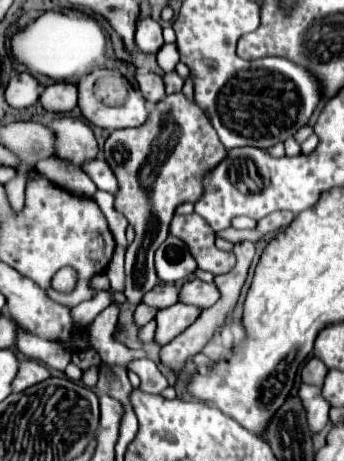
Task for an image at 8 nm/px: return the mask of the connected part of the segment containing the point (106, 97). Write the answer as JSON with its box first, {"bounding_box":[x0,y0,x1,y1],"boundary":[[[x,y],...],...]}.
{"bounding_box":[79,69,149,129],"boundary":[[[93,69],[89,75],[79,79],[79,107],[83,117],[103,129],[125,129],[139,127],[147,121],[149,109],[143,95],[127,81],[121,73],[109,73],[109,69]]]}

